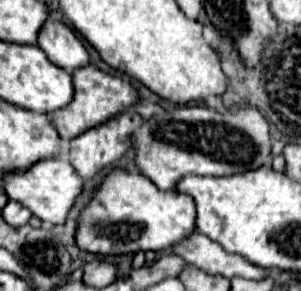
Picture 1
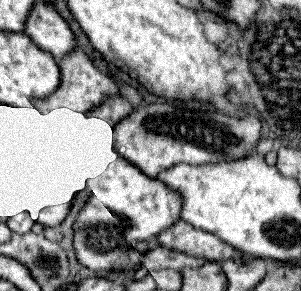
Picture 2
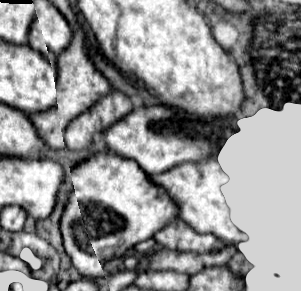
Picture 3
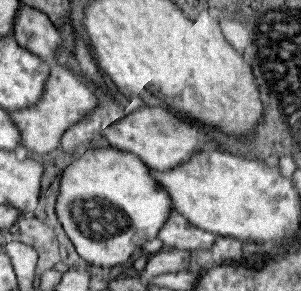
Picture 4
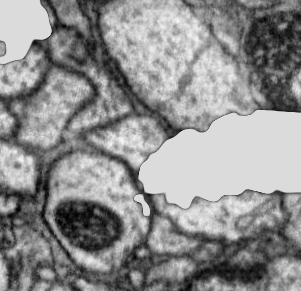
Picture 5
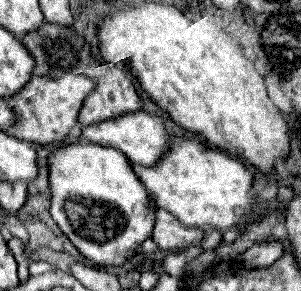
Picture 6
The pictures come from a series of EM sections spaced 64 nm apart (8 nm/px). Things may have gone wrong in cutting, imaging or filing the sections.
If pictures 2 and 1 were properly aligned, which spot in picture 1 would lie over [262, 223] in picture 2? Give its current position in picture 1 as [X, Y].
[269, 232]

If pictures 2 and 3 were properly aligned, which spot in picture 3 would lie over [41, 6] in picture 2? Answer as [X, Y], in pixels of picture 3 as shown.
[45, 7]

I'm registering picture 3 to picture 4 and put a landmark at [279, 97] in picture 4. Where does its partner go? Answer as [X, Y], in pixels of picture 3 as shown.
[270, 97]

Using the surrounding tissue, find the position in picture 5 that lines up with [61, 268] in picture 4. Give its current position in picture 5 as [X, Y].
[55, 276]

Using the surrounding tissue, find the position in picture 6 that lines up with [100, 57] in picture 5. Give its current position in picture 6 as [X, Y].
[90, 61]

